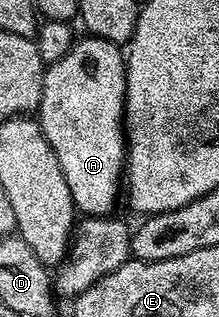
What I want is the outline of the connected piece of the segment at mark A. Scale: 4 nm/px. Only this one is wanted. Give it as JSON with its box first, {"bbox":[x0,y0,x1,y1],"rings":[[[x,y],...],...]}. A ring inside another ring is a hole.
{"bbox":[38,34,126,217],"rings":[[[88,34],[77,39],[72,49],[58,62],[47,65],[44,69],[42,102],[38,109],[40,129],[44,132],[46,142],[62,166],[62,178],[70,186],[70,198],[76,203],[77,213],[85,217],[107,216],[113,210],[116,199],[122,196],[122,175],[126,162],[126,141],[124,138],[124,95],[126,86],[126,56],[121,45],[106,38]]]}

